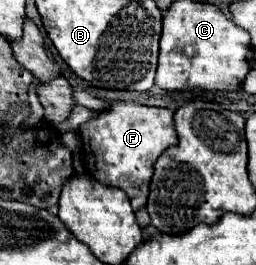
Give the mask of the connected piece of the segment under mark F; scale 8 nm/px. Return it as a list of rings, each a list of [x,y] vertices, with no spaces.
[[[114,103],[106,113],[102,113],[98,119],[88,121],[86,125],[82,125],[78,129],[82,143],[84,143],[84,151],[86,157],[84,165],[88,169],[88,173],[98,179],[104,185],[114,185],[120,187],[128,199],[132,201],[134,209],[140,209],[146,205],[148,199],[148,181],[152,177],[152,165],[156,161],[156,157],[168,147],[176,143],[176,131],[174,131],[174,121],[172,121],[174,111],[172,109],[162,109],[162,107],[146,107],[146,105],[138,105],[138,103]]]

